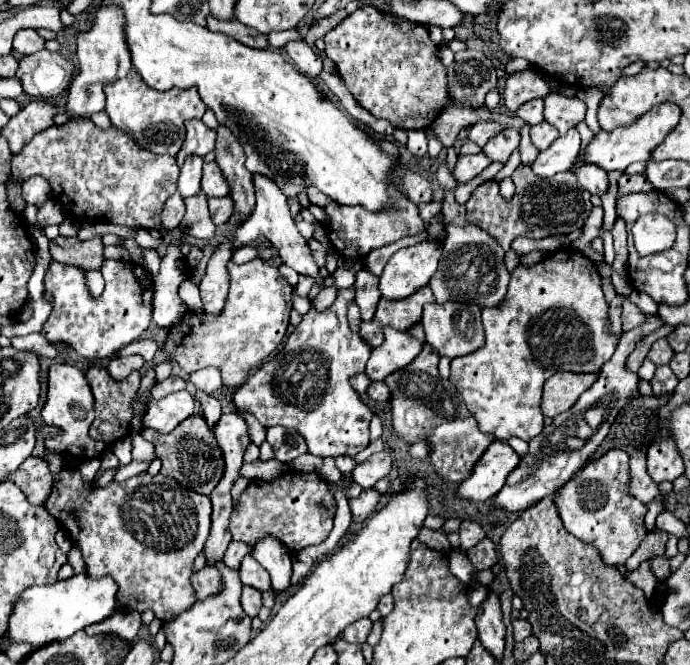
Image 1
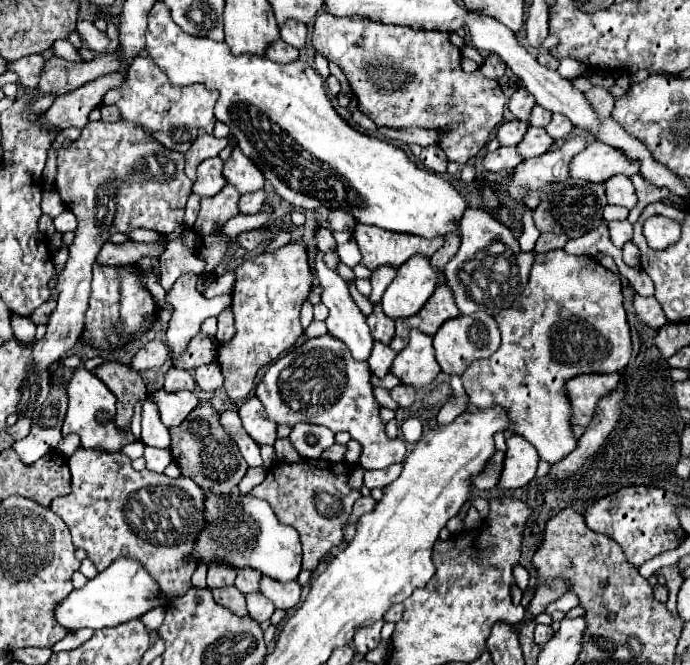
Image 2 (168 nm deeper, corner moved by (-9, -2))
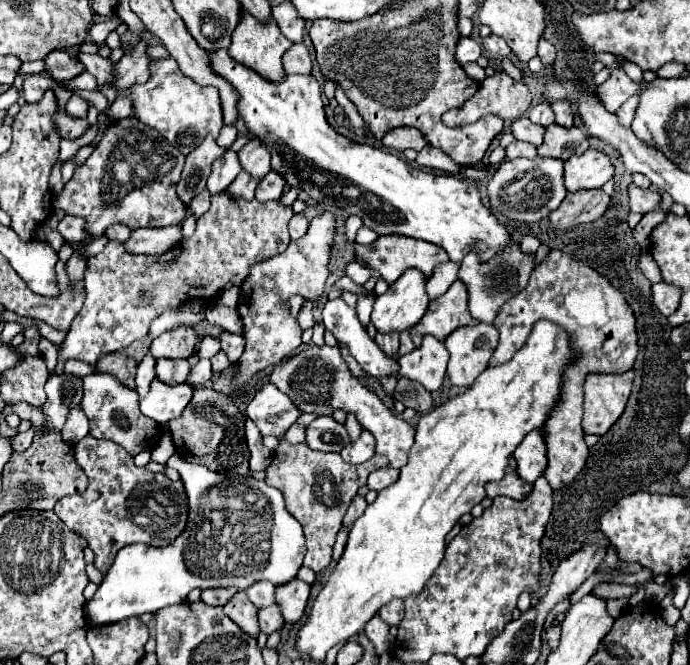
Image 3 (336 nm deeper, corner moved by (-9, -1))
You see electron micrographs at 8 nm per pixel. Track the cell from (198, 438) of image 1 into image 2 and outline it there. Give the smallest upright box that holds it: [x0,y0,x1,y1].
[169,403,247,495]

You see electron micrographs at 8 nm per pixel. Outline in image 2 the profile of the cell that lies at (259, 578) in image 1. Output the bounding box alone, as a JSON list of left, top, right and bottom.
[261,577,301,609]

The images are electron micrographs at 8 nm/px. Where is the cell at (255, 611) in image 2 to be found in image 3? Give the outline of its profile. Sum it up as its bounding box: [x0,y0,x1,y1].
[259,606,285,634]

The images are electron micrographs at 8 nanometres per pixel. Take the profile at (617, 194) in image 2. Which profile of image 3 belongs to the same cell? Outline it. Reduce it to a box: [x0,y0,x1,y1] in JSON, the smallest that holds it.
[629,184,661,214]

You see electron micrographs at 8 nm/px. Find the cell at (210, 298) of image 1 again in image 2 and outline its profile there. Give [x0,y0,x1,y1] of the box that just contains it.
[217,307,235,343]

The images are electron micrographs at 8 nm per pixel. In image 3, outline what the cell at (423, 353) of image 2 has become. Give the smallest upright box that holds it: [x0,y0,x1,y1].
[399,336,449,392]

